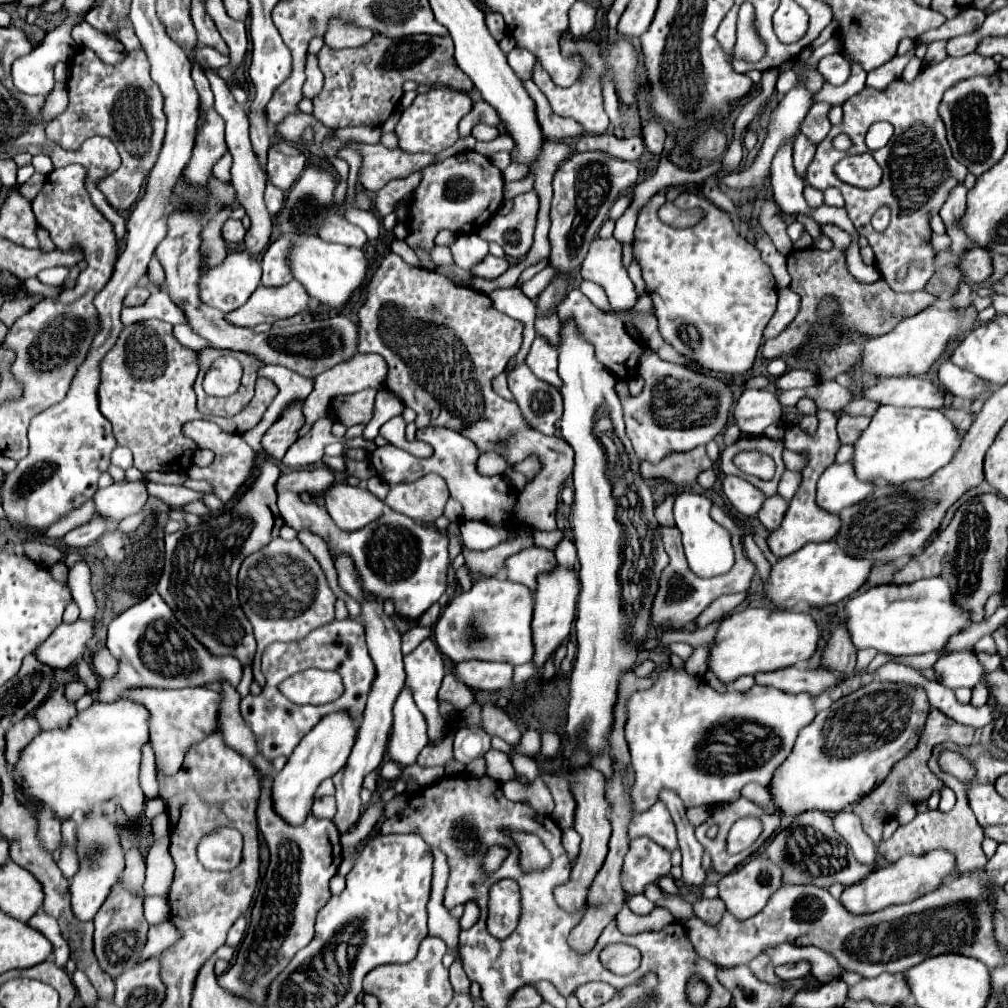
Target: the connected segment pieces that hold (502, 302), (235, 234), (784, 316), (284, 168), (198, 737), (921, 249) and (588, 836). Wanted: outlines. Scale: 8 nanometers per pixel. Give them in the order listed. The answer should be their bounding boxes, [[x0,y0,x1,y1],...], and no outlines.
[[491,285,535,367],[221,219,245,243],[765,289,801,339],[267,141,305,191],[123,687,221,775],[805,53,999,291],[555,767,611,911]]

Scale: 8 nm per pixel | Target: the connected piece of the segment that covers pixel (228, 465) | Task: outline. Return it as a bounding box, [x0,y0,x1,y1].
[183,421,257,503]

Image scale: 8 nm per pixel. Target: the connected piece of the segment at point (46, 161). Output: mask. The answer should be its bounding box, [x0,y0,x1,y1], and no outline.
[33,153,53,175]

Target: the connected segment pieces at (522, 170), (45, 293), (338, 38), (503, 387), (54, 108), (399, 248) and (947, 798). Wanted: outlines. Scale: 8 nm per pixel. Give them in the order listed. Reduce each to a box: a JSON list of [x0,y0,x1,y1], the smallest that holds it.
[[502,162,528,182],[24,277,62,298],[324,21,374,49],[493,373,513,399],[45,83,69,119],[391,239,419,265],[939,787,955,812]]

